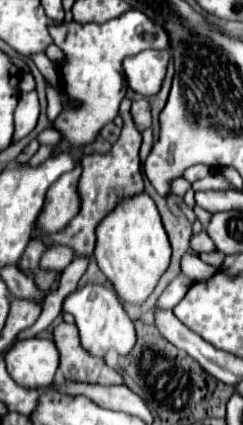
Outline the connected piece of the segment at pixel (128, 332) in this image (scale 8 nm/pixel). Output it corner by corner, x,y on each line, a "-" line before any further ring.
87,285
87,287
71,293
63,303
63,311
69,311
75,317
81,345
93,357
103,359
109,351
127,355
137,341
137,333
135,333
135,325
133,325
131,317
121,307
117,295
103,285

